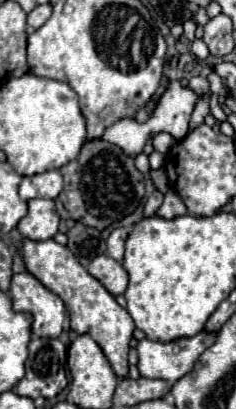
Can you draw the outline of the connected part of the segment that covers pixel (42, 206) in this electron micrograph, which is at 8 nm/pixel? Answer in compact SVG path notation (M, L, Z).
M31 199L29 213L19 221L17 229L23 237L33 241L45 241L55 237L59 229L59 213L51 199Z

